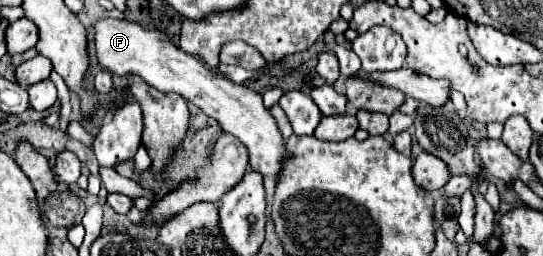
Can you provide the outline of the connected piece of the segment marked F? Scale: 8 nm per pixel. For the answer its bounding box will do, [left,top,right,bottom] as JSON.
[96,18,286,176]

